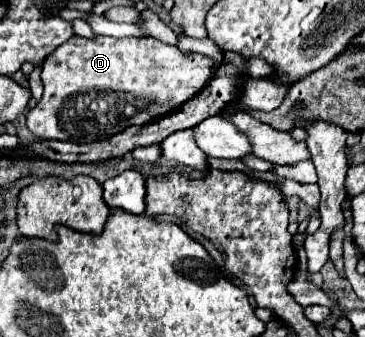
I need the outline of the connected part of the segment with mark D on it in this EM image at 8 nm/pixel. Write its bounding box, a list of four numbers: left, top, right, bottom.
[26,36,210,144]

